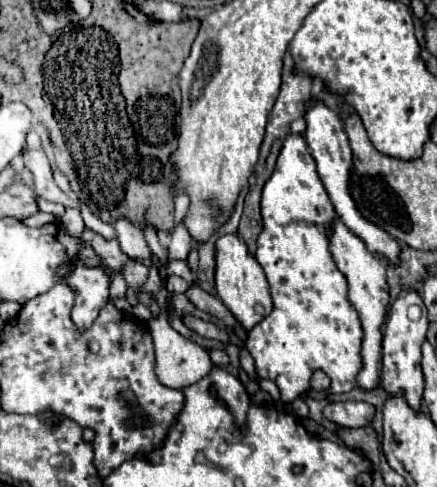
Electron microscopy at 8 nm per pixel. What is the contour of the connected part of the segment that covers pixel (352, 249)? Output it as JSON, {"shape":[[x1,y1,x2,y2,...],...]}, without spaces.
{"shape":[[337,216,331,224,331,236,329,236,329,252,333,256,337,268,347,276,349,282,349,300,351,304,359,310,361,322,363,322,363,370,359,372,357,378,357,386,371,390,377,386,379,382,379,372,377,372,377,362,381,358,381,326,385,320,385,306,389,302,389,286,385,282,385,268,379,262,379,258,375,258,375,254,371,254,365,246,365,242,355,236,345,224,343,220]]}

